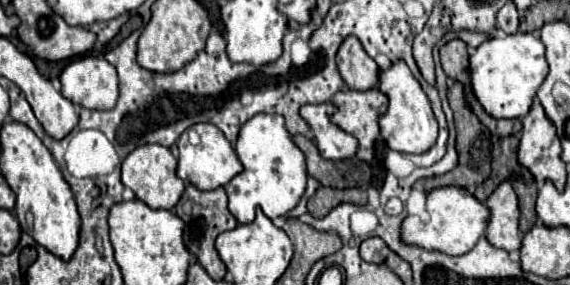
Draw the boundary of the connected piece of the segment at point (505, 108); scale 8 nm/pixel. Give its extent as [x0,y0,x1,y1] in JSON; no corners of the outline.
[471,33,549,119]

